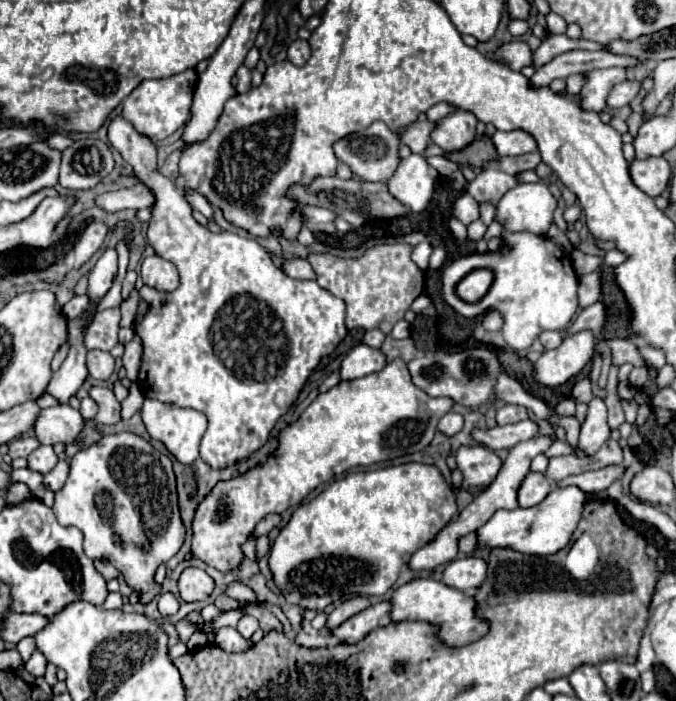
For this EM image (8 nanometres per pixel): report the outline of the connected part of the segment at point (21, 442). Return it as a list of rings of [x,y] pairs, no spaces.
[[[24,436],[24,438],[18,438],[18,440],[10,442],[10,452],[8,454],[12,458],[28,458],[28,454],[34,452],[38,446],[40,446],[40,442],[34,436]]]

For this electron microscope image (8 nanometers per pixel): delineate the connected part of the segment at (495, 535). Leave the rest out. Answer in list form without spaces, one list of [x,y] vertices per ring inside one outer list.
[[[566,486],[566,488],[554,488],[546,496],[546,500],[538,506],[516,508],[516,510],[498,510],[482,528],[478,528],[480,548],[500,546],[500,548],[512,548],[512,550],[524,552],[524,554],[538,554],[538,556],[556,554],[570,542],[570,538],[582,518],[586,498],[588,498],[586,492],[582,492],[578,486]]]

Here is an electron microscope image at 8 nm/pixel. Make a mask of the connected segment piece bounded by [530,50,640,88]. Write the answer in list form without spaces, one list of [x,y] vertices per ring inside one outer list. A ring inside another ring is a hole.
[[[570,50],[556,56],[548,64],[544,64],[540,70],[536,70],[534,76],[530,78],[530,84],[538,88],[538,86],[550,84],[556,78],[566,78],[574,72],[590,72],[590,70],[612,68],[612,66],[634,68],[638,64],[640,60],[634,56],[618,56],[610,52],[590,52],[590,50]]]

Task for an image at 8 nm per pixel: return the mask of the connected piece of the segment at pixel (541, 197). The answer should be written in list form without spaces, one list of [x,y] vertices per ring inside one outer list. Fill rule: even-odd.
[[[544,182],[518,184],[508,190],[496,208],[496,222],[510,232],[546,234],[554,222],[558,202]]]

